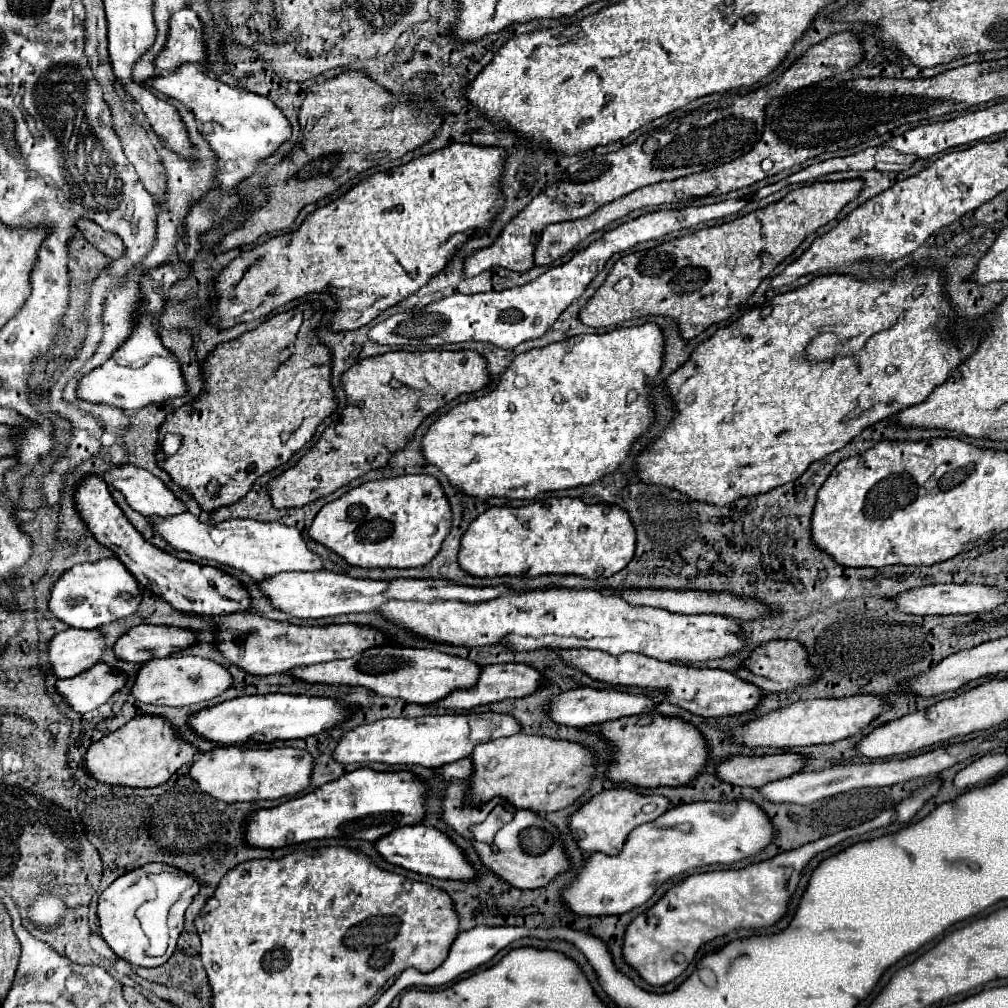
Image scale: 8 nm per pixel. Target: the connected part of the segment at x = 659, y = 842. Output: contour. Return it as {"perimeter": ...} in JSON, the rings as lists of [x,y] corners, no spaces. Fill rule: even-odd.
{"perimeter":[[[738,799],[738,809],[732,815],[732,819],[722,819],[712,811],[712,803],[710,801],[698,801],[698,803],[686,803],[686,805],[676,805],[672,809],[672,819],[666,821],[664,817],[644,823],[640,827],[636,827],[626,843],[620,855],[604,855],[604,853],[594,853],[584,869],[580,871],[580,875],[570,883],[570,887],[564,891],[562,901],[576,913],[576,915],[620,915],[626,913],[634,907],[644,905],[654,891],[658,889],[658,883],[666,883],[668,879],[676,877],[676,875],[684,875],[692,869],[698,867],[706,867],[712,863],[722,863],[722,865],[732,865],[738,863],[746,857],[754,857],[760,851],[764,851],[770,843],[770,839],[774,837],[774,825],[770,823],[770,817],[766,815],[766,811],[756,805],[750,799]],[[680,825],[690,825],[690,831],[682,831]]]}

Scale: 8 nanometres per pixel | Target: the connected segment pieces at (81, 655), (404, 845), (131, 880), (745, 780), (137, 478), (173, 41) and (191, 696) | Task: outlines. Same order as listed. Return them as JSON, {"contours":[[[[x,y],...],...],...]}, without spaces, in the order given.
{"contours":[[[[70,627],[50,641],[52,671],[60,679],[74,677],[100,663],[104,651],[106,635],[100,629],[78,631],[76,627]]],[[[424,825],[400,827],[398,831],[380,837],[376,841],[376,849],[380,855],[386,857],[386,861],[436,879],[474,879],[476,875],[476,869],[466,859],[466,853],[446,833],[438,831],[436,827],[424,827]]],[[[150,863],[150,865],[144,865],[144,867],[138,867],[138,869],[134,869],[134,871],[128,871],[128,873],[124,873],[124,875],[120,875],[102,895],[100,895],[100,899],[98,899],[98,921],[100,921],[100,935],[104,937],[104,941],[110,945],[110,949],[120,957],[120,959],[124,959],[124,961],[128,961],[130,965],[138,965],[138,967],[158,967],[158,965],[164,965],[168,959],[170,959],[170,955],[174,953],[174,949],[176,949],[176,939],[178,939],[178,935],[180,935],[180,931],[182,931],[182,927],[184,927],[184,907],[180,909],[176,909],[176,913],[172,913],[172,915],[168,915],[168,923],[172,923],[172,925],[176,925],[176,927],[172,927],[172,939],[170,939],[170,945],[168,945],[168,951],[164,953],[164,955],[160,955],[160,957],[152,957],[152,955],[148,955],[148,947],[150,947],[150,943],[148,943],[148,937],[144,935],[144,931],[142,931],[142,927],[140,927],[140,921],[138,921],[138,917],[136,917],[136,905],[134,905],[134,909],[130,907],[130,889],[138,889],[138,887],[142,887],[142,881],[148,881],[148,873],[150,871],[160,871],[162,867],[160,867],[160,863]]],[[[778,753],[764,757],[732,757],[716,773],[722,781],[742,787],[764,787],[766,783],[790,777],[804,769],[808,759],[800,753]]],[[[124,465],[118,469],[110,469],[104,477],[106,483],[120,489],[128,501],[128,505],[142,513],[150,515],[180,515],[188,511],[188,507],[174,497],[174,493],[152,473],[146,469]]],[[[180,9],[170,17],[168,43],[154,63],[162,71],[176,71],[184,63],[210,63],[202,21],[192,9]]],[[[176,655],[176,657],[146,661],[138,671],[138,677],[132,687],[132,695],[142,703],[186,707],[222,695],[232,687],[232,681],[234,681],[232,673],[212,659],[202,659],[194,655]]]]}

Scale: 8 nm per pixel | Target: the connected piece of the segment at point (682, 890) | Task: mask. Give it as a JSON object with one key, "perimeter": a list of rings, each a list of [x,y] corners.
{"perimeter":[[[836,833],[738,871],[712,871],[686,877],[652,909],[638,915],[638,919],[630,923],[624,935],[624,959],[650,985],[666,985],[674,981],[688,969],[704,943],[738,929],[764,929],[778,923],[778,919],[786,915],[790,903],[788,897],[796,891],[802,871],[812,857],[850,837],[856,835]]]}

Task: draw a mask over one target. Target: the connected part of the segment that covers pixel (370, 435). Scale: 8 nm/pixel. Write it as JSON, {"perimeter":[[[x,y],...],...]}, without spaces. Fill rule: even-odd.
{"perimeter":[[[390,351],[384,355],[368,357],[350,371],[342,375],[344,391],[348,395],[348,407],[340,413],[338,421],[334,421],[320,437],[320,441],[306,451],[306,455],[282,475],[270,481],[270,497],[274,507],[302,507],[320,497],[334,493],[336,489],[348,485],[352,479],[366,475],[368,471],[380,469],[388,463],[394,451],[406,447],[406,443],[414,437],[416,429],[424,423],[428,415],[438,411],[440,407],[454,401],[458,395],[480,391],[490,383],[490,375],[486,369],[486,359],[478,351]]]}

